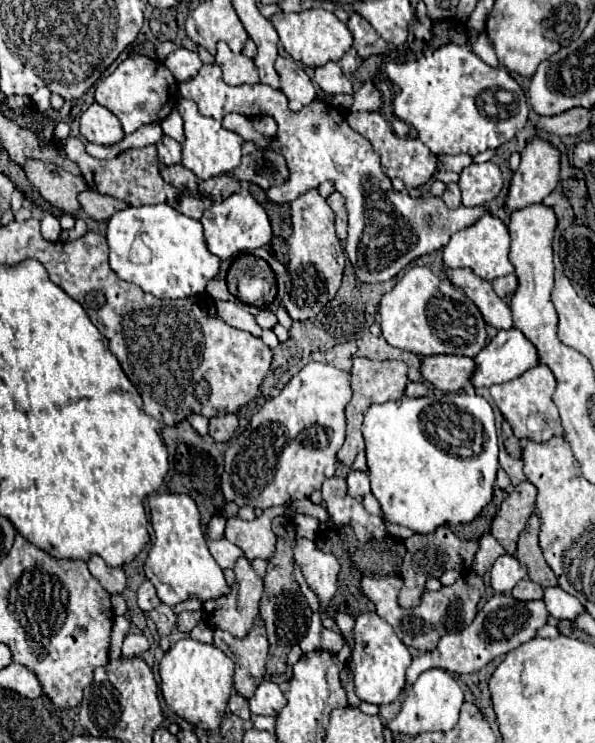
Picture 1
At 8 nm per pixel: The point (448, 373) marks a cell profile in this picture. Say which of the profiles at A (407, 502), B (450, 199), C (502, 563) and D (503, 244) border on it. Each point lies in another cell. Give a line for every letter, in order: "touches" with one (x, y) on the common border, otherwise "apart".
A: touches (455, 391)
B: apart
C: apart
D: apart

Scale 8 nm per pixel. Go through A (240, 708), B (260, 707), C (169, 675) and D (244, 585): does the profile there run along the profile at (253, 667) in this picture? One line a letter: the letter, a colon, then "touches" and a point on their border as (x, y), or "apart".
A: touches (241, 695)
B: touches (256, 688)
C: touches (233, 674)
D: touches (237, 636)

